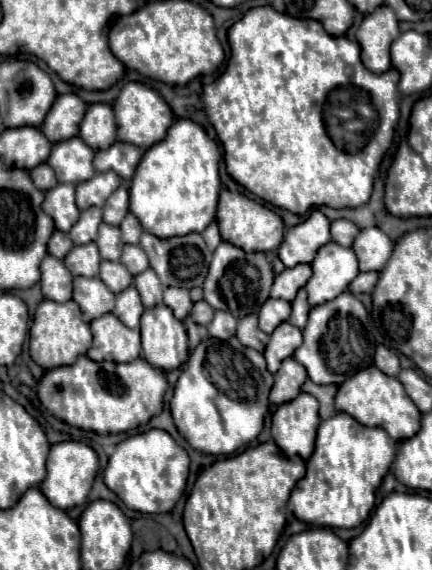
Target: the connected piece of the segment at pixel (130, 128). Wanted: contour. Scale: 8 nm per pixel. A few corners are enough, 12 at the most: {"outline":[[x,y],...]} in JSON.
{"outline":[[130,81],[112,103],[118,139],[148,149],[174,121],[156,89]]}

